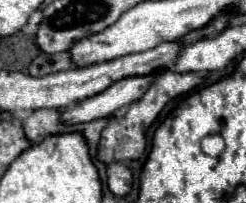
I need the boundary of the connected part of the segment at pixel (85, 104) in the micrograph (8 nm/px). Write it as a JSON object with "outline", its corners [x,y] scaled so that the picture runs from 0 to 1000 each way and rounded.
{"outline":[[[654,355],[589,365],[589,374],[533,374],[533,384],[492,384],[484,404],[459,404],[435,443],[329,493],[321,512],[264,532],[248,552],[248,581],[264,601],[313,611],[313,601],[370,601],[411,571],[459,571],[476,542],[516,532],[533,502],[565,493],[614,424],[614,404],[646,374]]]}

